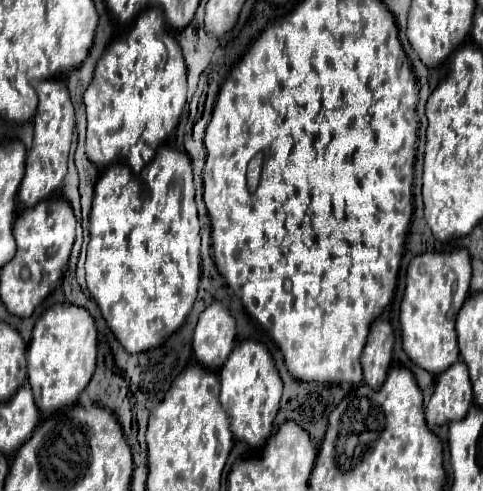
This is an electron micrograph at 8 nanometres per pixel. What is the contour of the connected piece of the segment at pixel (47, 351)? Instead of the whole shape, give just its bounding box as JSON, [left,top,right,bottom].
[28,304,98,412]

